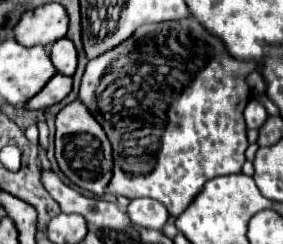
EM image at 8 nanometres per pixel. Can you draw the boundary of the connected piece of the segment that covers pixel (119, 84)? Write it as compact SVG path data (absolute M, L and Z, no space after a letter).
M194 19L144 25L122 45L88 61L78 99L98 119L110 145L114 145L114 171L106 189L128 199L156 199L168 209L170 217L178 217L208 179L240 173L248 147L242 111L248 103L250 87L244 77L256 71L254 67L254 63L230 57L222 41Z

